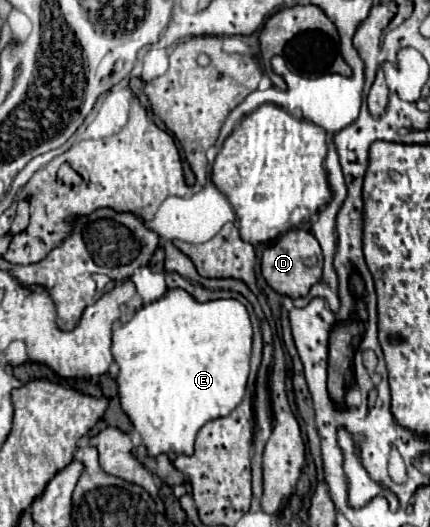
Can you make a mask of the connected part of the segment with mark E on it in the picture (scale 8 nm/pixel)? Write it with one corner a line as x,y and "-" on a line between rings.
173,288
159,300
141,306
131,320
113,330
113,358
119,366
117,388
123,412
141,434
149,456
163,452
193,454
199,428
227,416
239,406
247,386
251,356
251,322
247,308
235,298
197,302
187,290

